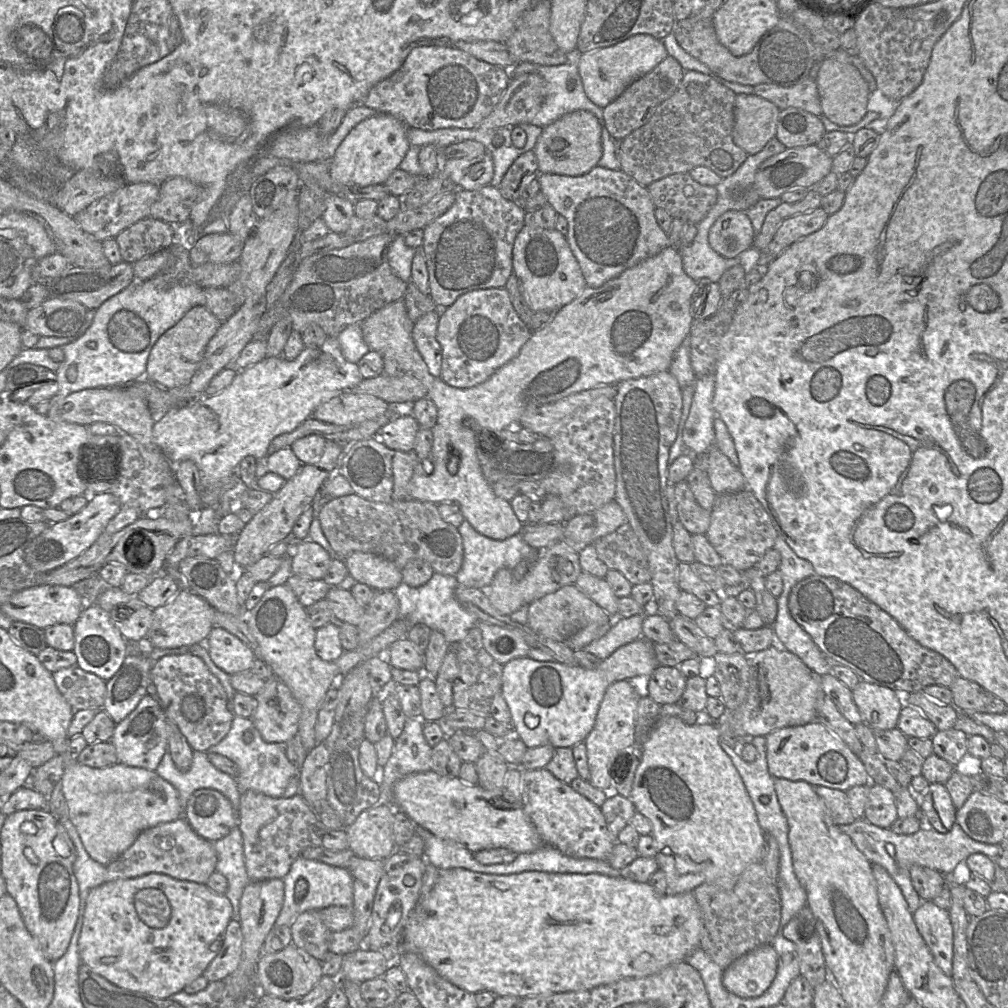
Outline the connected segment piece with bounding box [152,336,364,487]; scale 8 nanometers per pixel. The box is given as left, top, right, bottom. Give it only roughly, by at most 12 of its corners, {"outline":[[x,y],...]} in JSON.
{"outline":[[336,337],[155,418],[203,487],[364,378]]}

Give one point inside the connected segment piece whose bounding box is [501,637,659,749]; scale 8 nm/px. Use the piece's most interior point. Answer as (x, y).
(551, 703)

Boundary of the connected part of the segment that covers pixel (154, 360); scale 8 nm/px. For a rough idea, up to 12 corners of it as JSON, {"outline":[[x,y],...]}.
{"outline":[[190,309],[152,347],[146,380],[187,386],[221,324]]}

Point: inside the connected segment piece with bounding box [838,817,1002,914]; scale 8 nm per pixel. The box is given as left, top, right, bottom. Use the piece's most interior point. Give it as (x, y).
(929, 848)

